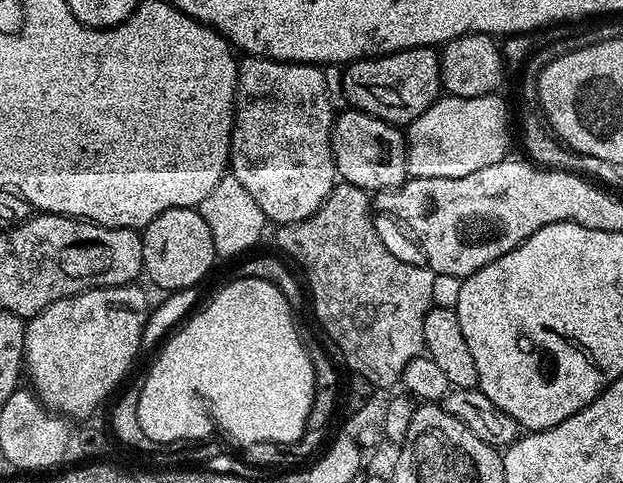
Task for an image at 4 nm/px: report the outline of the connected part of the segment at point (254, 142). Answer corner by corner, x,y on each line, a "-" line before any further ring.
255,56
241,57
238,62
230,173
254,196
265,219
276,226
295,224
314,216
338,181
332,155
332,91
330,78
324,74
327,73
311,62
276,62
273,58

